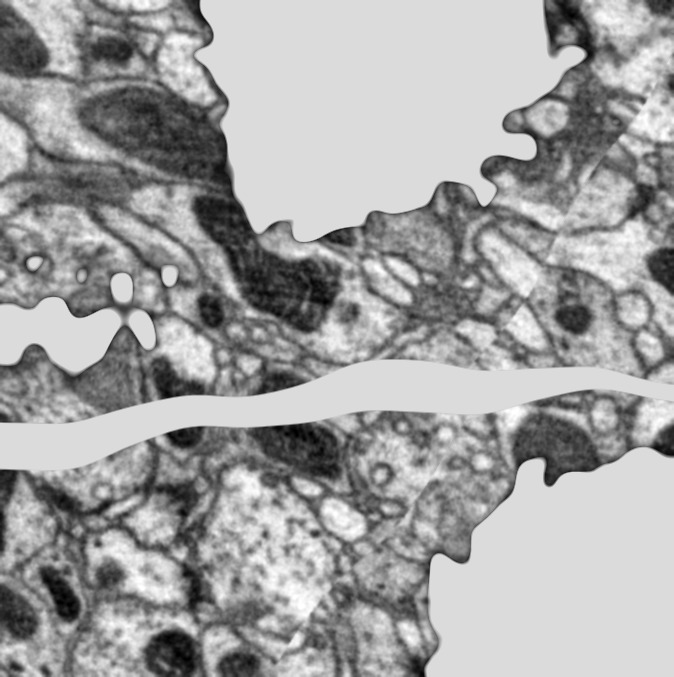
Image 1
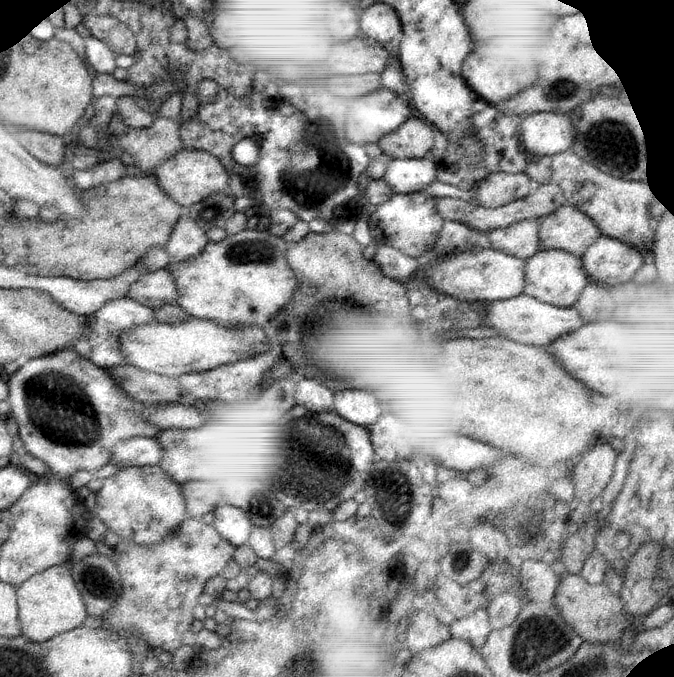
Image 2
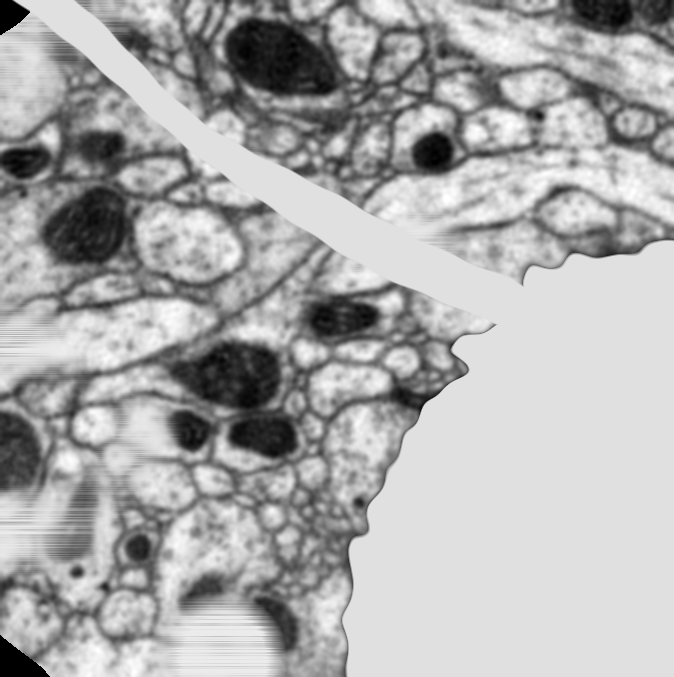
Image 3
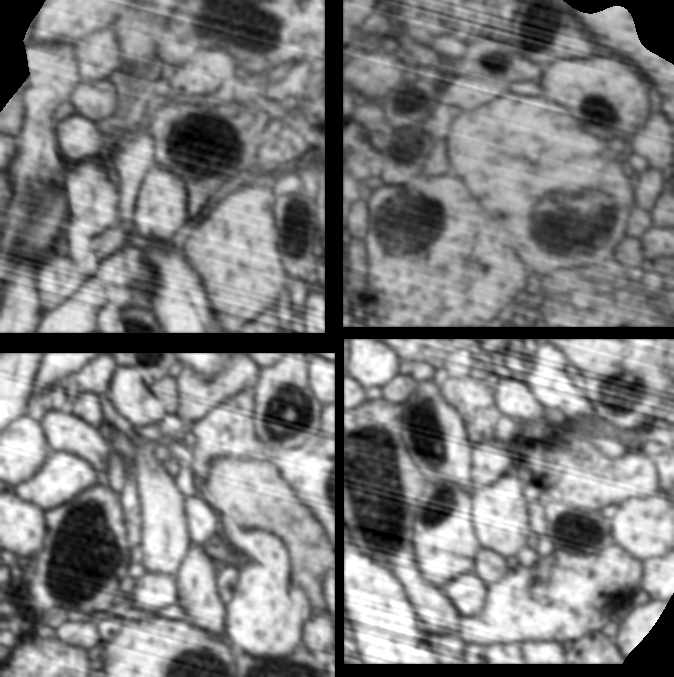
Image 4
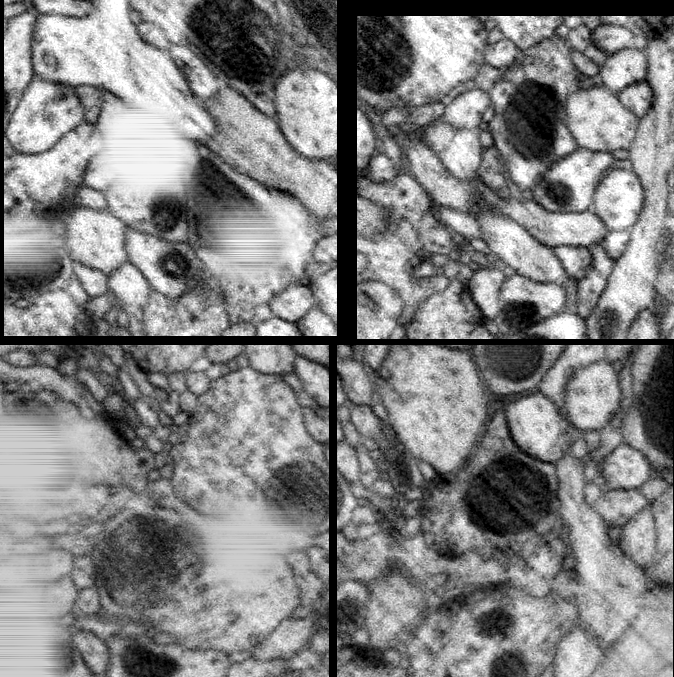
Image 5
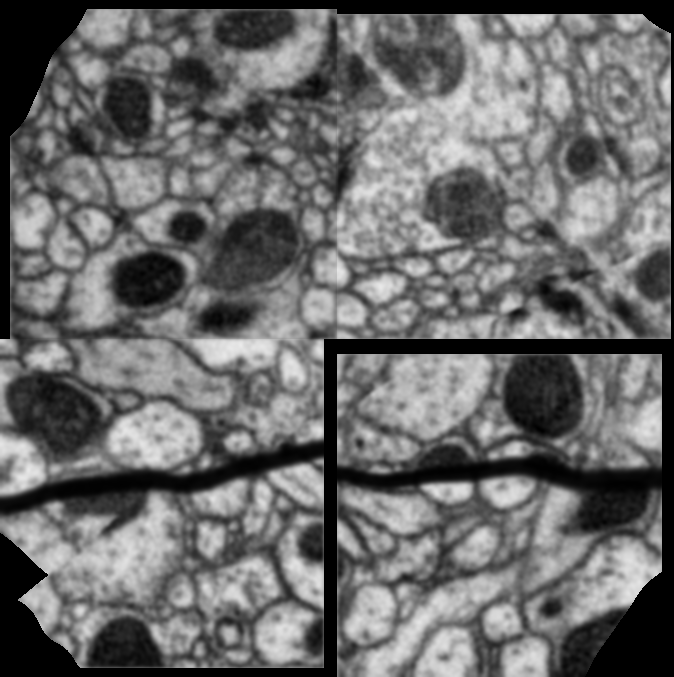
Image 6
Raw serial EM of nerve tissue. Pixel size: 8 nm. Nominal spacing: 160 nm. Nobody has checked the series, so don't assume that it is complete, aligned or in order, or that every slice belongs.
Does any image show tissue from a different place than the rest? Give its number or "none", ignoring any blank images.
1

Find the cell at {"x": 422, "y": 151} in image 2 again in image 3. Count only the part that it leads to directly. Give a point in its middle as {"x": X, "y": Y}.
{"x": 399, "y": 49}

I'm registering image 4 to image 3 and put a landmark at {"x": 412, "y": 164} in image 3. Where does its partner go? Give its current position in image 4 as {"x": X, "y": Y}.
{"x": 156, "y": 360}

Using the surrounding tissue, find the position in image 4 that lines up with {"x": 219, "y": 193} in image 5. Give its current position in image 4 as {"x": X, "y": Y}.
{"x": 383, "y": 532}

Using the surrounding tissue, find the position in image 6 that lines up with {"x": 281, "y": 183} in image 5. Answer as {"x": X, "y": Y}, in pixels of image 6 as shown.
{"x": 206, "y": 362}

